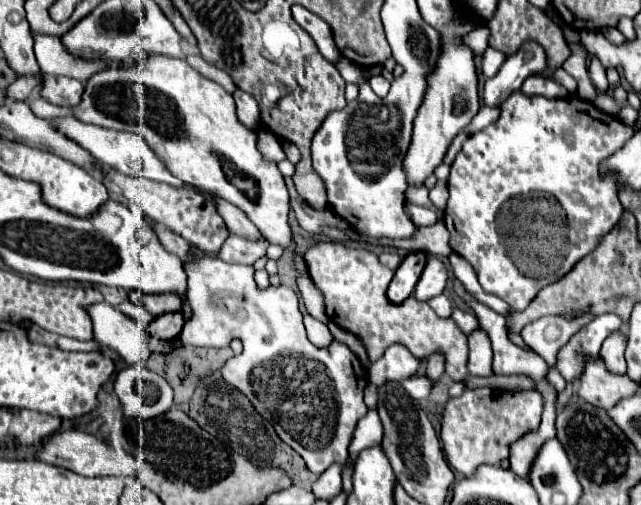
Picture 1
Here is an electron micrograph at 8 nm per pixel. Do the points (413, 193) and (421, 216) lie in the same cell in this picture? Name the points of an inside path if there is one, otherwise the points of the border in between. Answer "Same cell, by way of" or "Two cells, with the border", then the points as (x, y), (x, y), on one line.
Two cells, with the border (406, 202), (433, 210), (438, 215), (439, 223)

